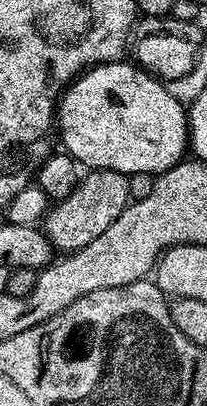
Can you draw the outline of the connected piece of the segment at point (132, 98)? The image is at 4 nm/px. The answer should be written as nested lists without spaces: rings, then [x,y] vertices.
[[[125,62],[98,63],[81,72],[61,93],[55,131],[61,134],[62,148],[86,168],[156,177],[186,158],[189,112],[156,75]]]

